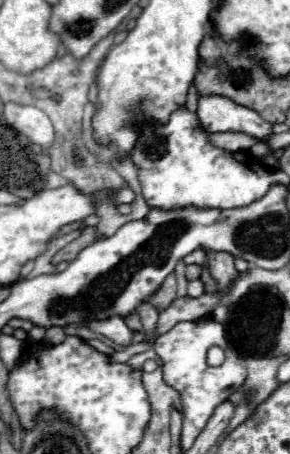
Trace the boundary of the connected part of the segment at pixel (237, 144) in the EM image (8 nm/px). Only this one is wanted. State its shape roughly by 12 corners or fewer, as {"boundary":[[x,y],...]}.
{"boundary":[[234,131],[214,133],[210,141],[226,151],[248,151],[256,137]]}

